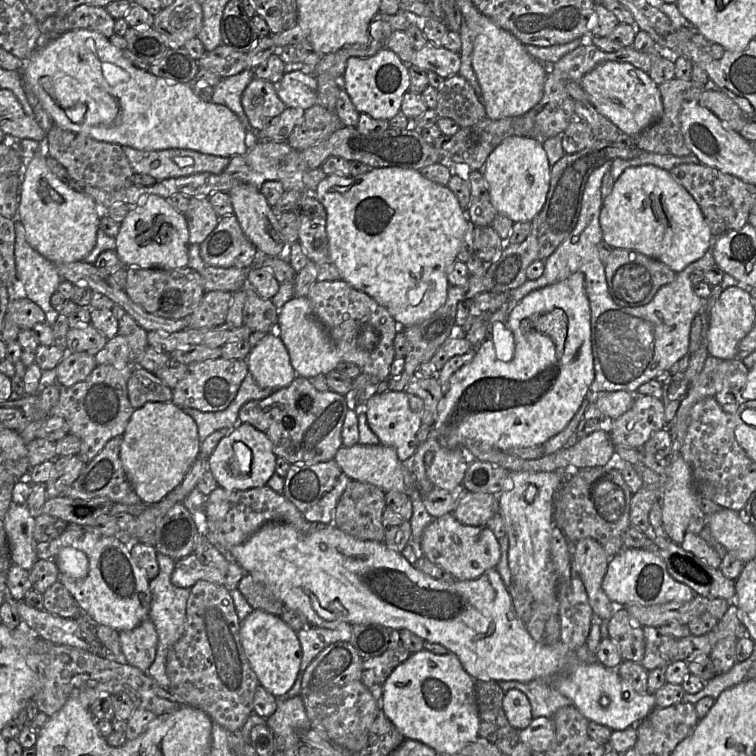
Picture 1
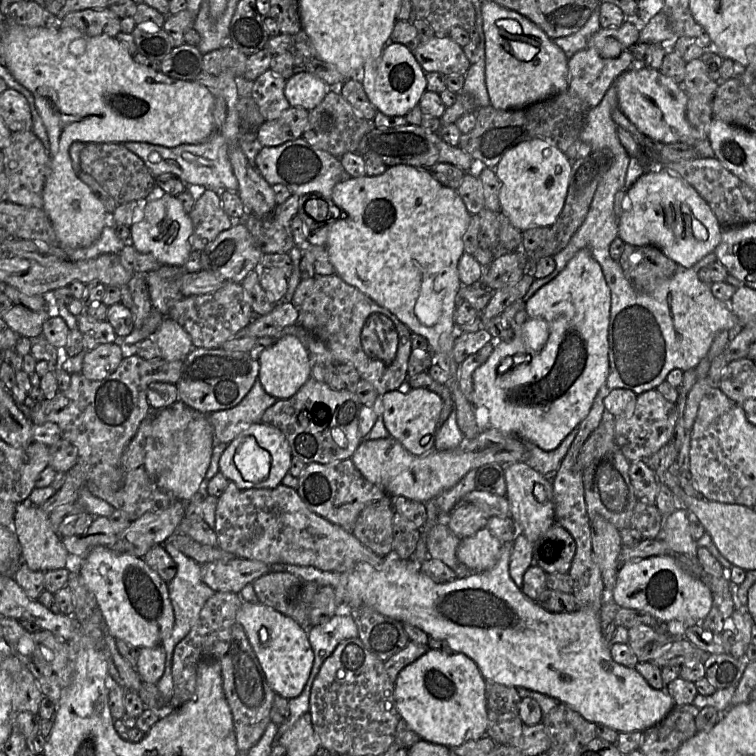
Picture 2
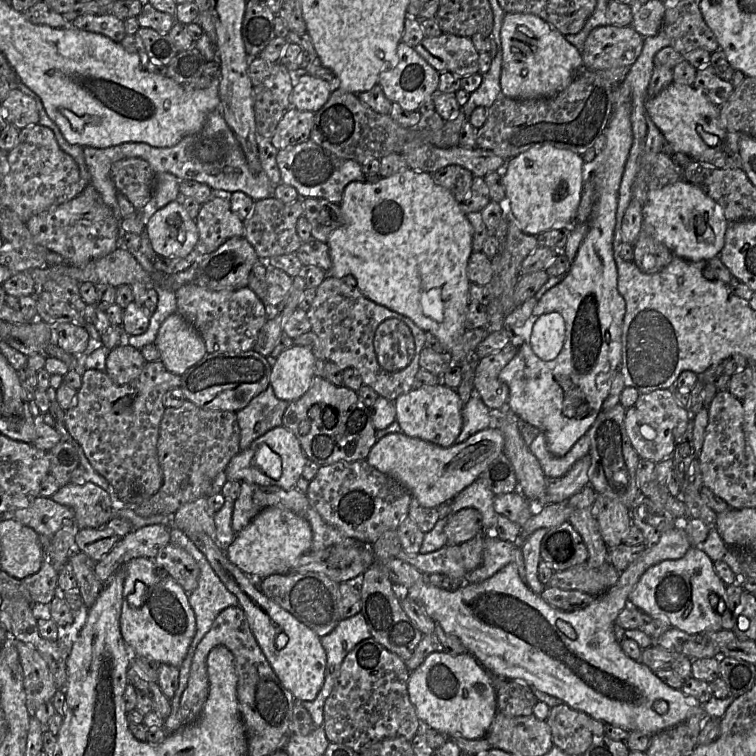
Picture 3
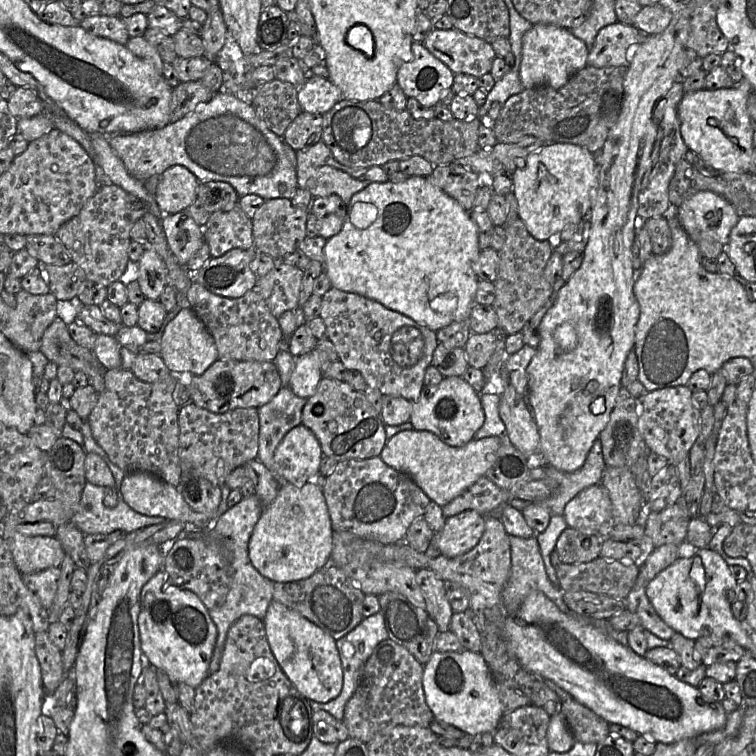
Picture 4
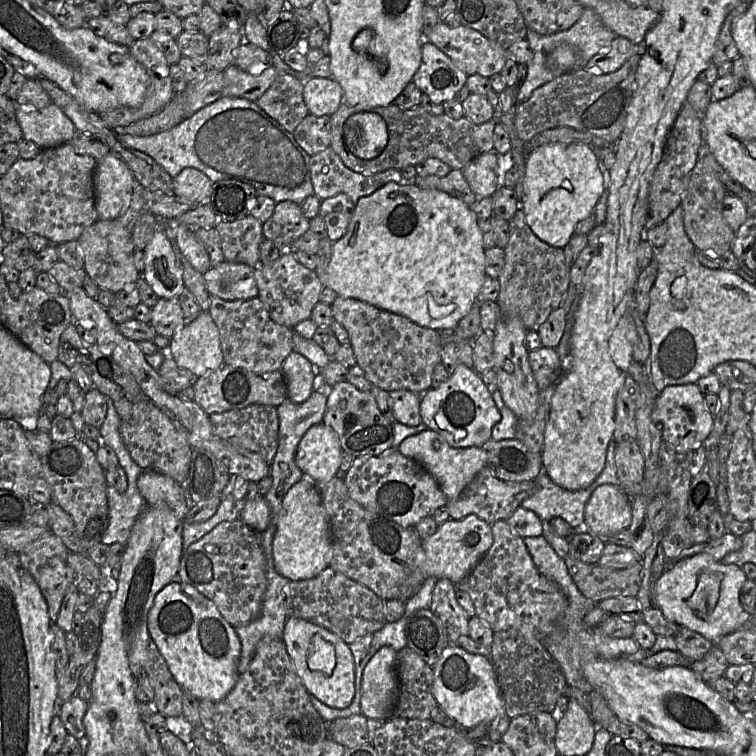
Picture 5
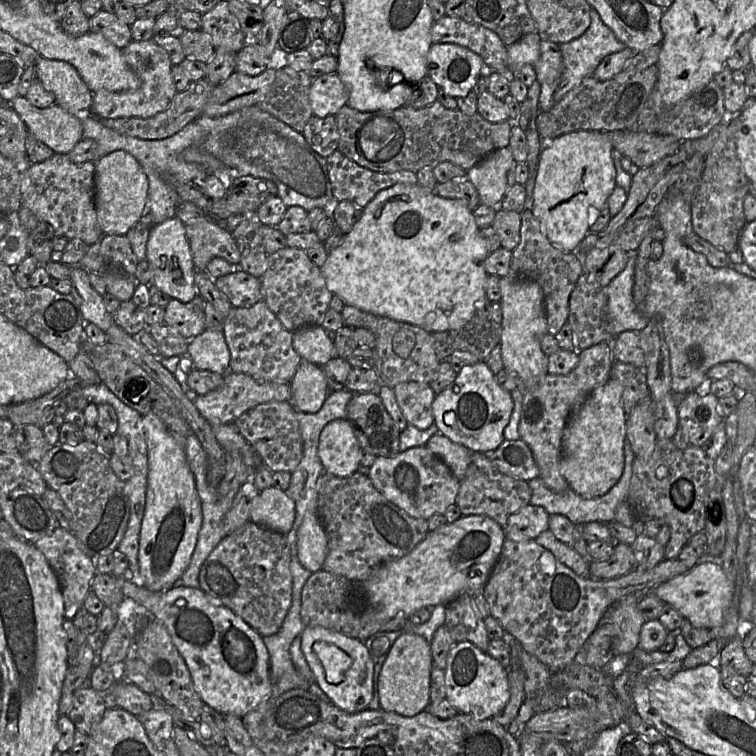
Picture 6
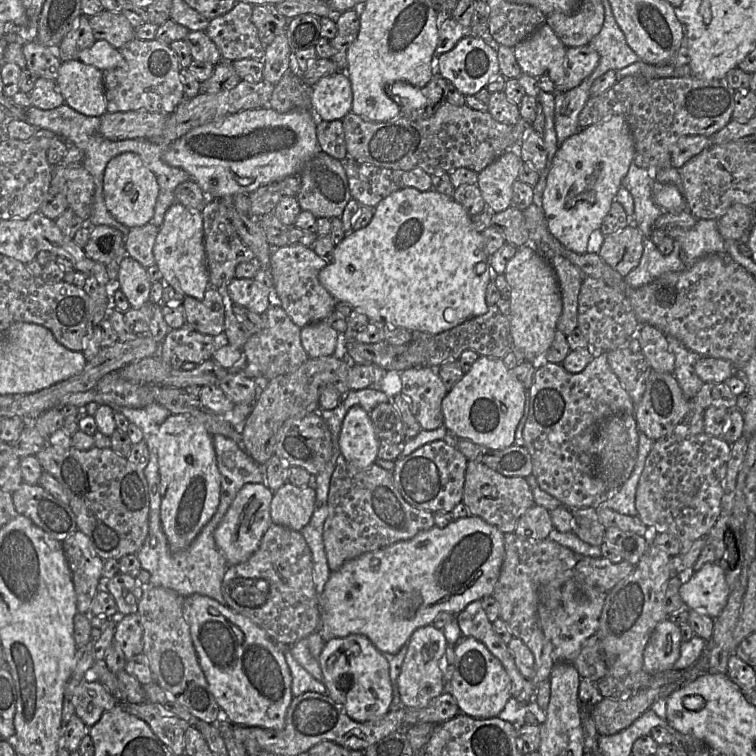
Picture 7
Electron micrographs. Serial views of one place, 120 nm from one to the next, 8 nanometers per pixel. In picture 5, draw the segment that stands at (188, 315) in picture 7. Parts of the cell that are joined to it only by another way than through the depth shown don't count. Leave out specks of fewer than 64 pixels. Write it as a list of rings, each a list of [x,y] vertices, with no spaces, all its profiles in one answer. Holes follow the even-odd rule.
[[[160,298],[151,308],[149,324],[158,335],[170,339],[185,323],[183,311],[176,299]]]

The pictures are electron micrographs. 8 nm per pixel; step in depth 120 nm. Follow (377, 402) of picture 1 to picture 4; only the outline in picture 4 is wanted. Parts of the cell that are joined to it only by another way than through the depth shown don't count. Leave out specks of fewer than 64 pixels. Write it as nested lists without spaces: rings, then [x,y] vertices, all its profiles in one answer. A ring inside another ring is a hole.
[[[461,376],[444,378],[439,384],[424,386],[416,400],[412,401],[409,422],[414,430],[426,430],[452,447],[461,447],[473,440],[481,428],[485,414],[477,392]]]

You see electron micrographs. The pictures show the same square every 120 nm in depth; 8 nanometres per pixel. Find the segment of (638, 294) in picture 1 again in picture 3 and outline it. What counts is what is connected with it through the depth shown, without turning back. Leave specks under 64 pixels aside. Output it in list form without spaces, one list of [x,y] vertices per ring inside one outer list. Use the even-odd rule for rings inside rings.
[[[642,227],[633,245],[633,262],[645,274],[654,274],[667,267],[674,254],[663,243],[648,234]]]

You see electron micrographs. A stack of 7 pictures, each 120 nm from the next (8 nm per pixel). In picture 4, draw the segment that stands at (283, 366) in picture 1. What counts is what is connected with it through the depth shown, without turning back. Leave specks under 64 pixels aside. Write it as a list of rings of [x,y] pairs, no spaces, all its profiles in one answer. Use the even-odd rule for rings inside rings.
[[[312,353],[301,355],[296,357],[288,388],[298,397],[308,399],[316,393],[323,377],[316,357]]]

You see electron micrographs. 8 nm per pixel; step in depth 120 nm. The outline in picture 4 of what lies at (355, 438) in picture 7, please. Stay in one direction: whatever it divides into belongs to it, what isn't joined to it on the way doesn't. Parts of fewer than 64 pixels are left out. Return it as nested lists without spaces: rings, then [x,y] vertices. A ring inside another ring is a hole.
[[[303,425],[291,429],[274,452],[273,475],[279,484],[302,486],[319,475],[324,458],[314,433]]]

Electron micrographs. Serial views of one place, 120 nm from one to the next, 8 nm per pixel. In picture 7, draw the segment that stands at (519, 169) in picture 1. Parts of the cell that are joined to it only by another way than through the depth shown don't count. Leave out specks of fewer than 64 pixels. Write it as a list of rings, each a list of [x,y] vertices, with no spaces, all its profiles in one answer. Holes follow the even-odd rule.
[[[612,115],[582,128],[557,149],[542,195],[542,209],[551,233],[567,249],[587,253],[590,235],[600,229],[636,155],[631,131],[624,115]]]

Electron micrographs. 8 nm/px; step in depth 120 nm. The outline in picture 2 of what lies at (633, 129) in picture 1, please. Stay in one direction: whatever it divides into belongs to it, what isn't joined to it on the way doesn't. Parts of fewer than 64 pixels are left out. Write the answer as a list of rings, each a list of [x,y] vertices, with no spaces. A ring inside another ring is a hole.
[[[634,67],[618,76],[614,83],[618,109],[649,138],[665,144],[686,143],[693,146],[701,132],[693,129],[686,117],[688,94],[685,88],[658,70]]]

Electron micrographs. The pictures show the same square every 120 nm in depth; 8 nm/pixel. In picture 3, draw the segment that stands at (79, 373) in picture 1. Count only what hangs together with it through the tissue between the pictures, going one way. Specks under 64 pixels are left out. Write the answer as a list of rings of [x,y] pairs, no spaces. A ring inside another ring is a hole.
[[[129,344],[119,345],[108,354],[105,372],[116,383],[126,384],[139,377],[146,363],[139,349]]]

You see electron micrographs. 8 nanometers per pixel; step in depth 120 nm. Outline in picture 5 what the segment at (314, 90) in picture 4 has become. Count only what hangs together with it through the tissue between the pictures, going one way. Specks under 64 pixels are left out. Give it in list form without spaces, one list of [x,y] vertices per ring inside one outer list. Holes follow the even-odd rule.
[[[308,76],[304,82],[303,99],[309,114],[316,117],[331,116],[344,103],[344,92],[332,77]]]

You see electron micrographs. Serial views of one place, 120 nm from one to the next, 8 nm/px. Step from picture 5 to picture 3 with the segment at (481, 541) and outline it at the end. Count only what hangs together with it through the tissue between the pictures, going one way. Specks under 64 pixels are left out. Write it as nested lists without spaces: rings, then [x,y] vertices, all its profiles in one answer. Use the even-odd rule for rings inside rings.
[[[464,508],[447,517],[444,534],[447,545],[460,545],[475,538],[483,530],[481,515],[474,508]]]

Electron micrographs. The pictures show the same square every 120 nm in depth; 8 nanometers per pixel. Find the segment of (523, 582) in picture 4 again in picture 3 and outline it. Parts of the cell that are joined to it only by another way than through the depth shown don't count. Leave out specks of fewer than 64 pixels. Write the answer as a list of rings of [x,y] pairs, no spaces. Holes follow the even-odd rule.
[[[490,535],[490,538],[484,543],[482,563],[464,576],[463,583],[483,582],[508,563],[515,563],[518,568],[519,576],[525,579],[525,564],[522,546]]]

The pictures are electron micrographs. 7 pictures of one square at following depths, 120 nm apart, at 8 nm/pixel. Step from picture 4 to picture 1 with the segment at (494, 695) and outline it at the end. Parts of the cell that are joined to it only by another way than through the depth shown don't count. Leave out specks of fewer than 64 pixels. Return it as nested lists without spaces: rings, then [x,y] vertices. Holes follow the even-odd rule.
[[[422,649],[412,653],[393,670],[384,684],[382,697],[377,700],[380,710],[405,739],[420,741],[438,754],[456,754],[479,738],[480,718],[475,696],[475,681],[454,653],[434,654]]]

